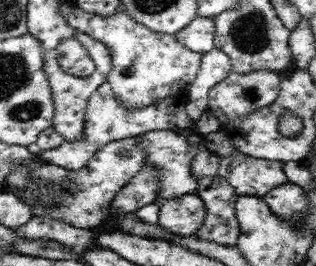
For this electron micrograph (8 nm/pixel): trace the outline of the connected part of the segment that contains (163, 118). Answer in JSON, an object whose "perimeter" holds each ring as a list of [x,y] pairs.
{"perimeter":[[[106,80],[98,86],[87,102],[86,131],[85,138],[80,143],[70,144],[64,142],[55,151],[42,153],[43,158],[48,159],[50,164],[58,165],[70,171],[79,170],[86,164],[90,156],[105,148],[109,143],[123,140],[128,136],[138,136],[150,133],[151,131],[176,131],[183,132],[191,129],[186,121],[185,97],[166,97],[143,111],[126,111],[114,98],[114,91],[111,84]]]}

